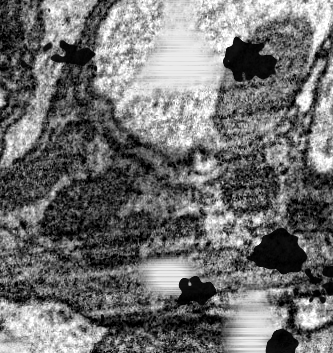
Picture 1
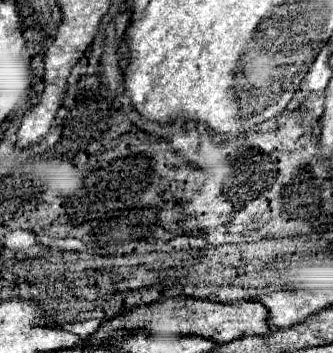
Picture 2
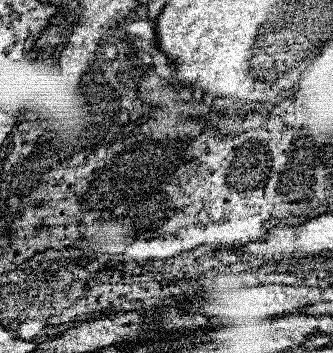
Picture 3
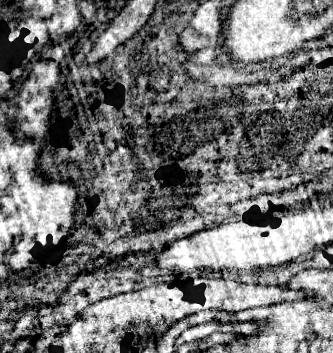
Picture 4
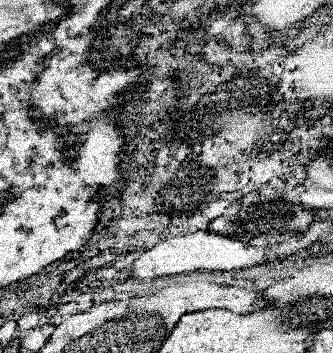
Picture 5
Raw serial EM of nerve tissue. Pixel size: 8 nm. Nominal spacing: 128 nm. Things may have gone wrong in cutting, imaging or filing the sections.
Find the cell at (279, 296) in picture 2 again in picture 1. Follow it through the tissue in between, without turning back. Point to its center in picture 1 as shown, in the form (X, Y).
(311, 313)

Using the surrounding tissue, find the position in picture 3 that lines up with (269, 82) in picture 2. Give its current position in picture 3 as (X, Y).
(269, 82)

